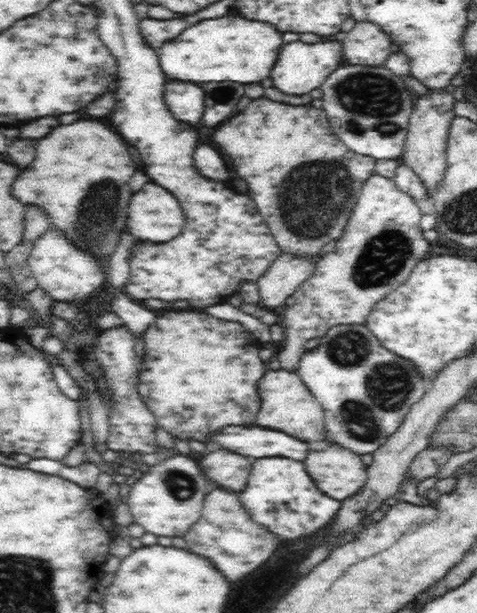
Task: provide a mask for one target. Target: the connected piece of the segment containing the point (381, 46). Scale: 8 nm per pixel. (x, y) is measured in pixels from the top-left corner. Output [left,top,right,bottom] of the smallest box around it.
[342,22,393,67]

